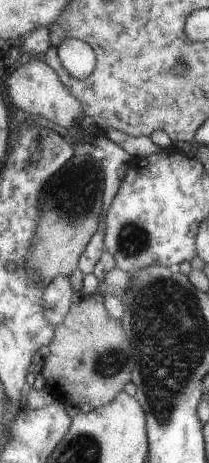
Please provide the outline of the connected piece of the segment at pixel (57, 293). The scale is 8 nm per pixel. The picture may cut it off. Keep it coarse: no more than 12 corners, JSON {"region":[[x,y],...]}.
{"region":[[61,274],[47,287],[43,308],[56,327],[73,308],[71,276]]}

